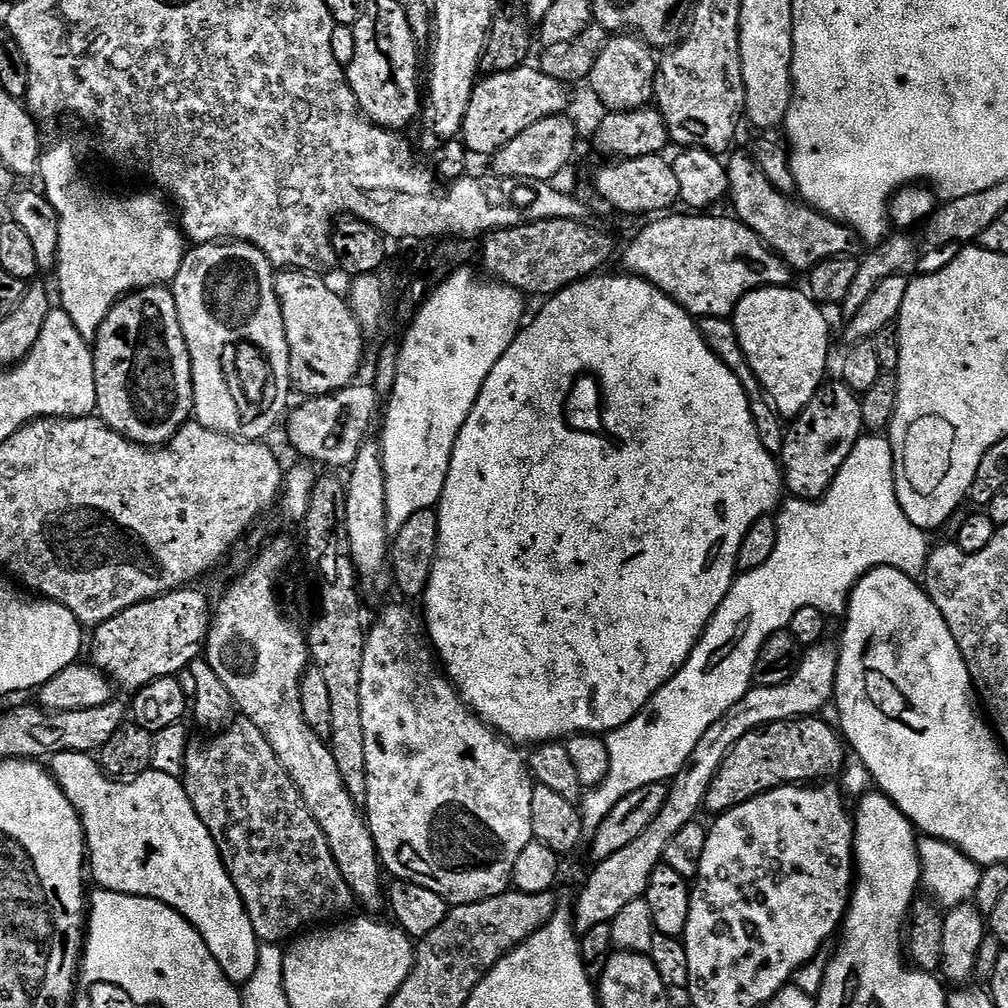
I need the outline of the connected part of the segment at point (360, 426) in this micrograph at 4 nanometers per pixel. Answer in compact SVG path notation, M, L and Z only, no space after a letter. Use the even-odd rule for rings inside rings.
M353 382L330 396L313 396L291 409L286 416L288 440L294 451L313 465L325 464L325 469L347 469L359 450L372 436L372 423L377 423L382 400L371 383ZM376 411L377 416L376 416ZM305 456L305 457L304 457ZM313 460L313 461L312 461Z

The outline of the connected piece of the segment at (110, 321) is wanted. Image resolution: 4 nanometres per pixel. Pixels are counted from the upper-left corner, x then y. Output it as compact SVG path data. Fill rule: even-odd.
M156 284L123 296L110 314L106 314L106 322L102 322L91 349L96 412L110 431L116 431L134 443L158 449L161 444L167 444L183 424L189 423L194 402L190 350L182 334L182 322L178 322L178 306L171 287Z

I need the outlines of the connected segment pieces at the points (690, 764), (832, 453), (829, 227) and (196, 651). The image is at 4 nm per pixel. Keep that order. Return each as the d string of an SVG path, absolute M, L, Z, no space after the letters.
M821 642L807 649L800 657L800 665L790 678L790 682L782 682L782 686L755 686L748 689L748 693L730 710L722 714L714 722L714 726L706 729L702 739L694 745L690 758L686 758L686 766L678 770L678 774L672 777L668 784L666 794L666 806L658 813L658 818L642 830L639 838L634 838L630 846L617 850L610 854L610 858L599 861L596 869L588 876L580 897L576 900L576 916L574 912L574 927L577 933L583 934L586 930L594 930L594 926L611 924L612 919L622 911L626 905L635 900L643 900L650 874L662 863L666 854L666 845L682 826L693 823L696 815L701 815L706 798L706 790L710 790L710 782L714 782L714 774L718 774L718 766L730 754L732 747L738 742L738 738L746 738L754 730L758 730L764 724L773 724L779 720L794 720L798 716L814 716L820 713L827 704L833 703L836 695L836 675L838 674L838 658L840 657L835 643Z
M839 378L829 379L820 385L820 388L806 402L806 410L802 410L791 421L788 433L784 436L784 445L778 451L778 463L782 469L785 489L798 500L821 500L830 490L838 470L842 470L842 462L850 458L850 450L859 442L862 433L865 431L862 418L861 397L846 386Z
M744 154L734 157L733 160L729 159L727 166L733 208L731 211L735 219L741 220L750 230L754 230L754 234L758 234L777 256L781 256L789 268L804 274L826 258L861 255L862 241L854 229L839 224L837 220L830 219L803 202L797 202L793 197L783 196L768 181L766 174L762 174L751 155Z
M189 586L187 588L178 588L174 592L163 592L162 595L156 596L153 600L143 600L140 604L130 606L126 610L122 610L114 618L110 618L106 622L95 625L93 634L90 636L90 648L92 644L91 663L99 672L104 673L117 689L125 688L128 694L135 694L142 686L146 686L150 682L154 682L158 678L166 678L167 676L177 676L178 673L185 671L188 665L194 661L201 659L204 641L206 639L206 629L210 619L210 600L208 604L208 596L200 589L200 586Z

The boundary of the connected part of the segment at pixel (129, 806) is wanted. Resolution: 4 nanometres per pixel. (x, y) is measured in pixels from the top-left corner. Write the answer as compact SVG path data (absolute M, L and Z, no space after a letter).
M63 752L51 757L50 771L52 777L56 779L56 785L64 789L66 798L75 803L76 811L80 813L86 837L86 852L90 857L91 879L93 876L100 883L97 885L101 889L110 892L125 892L128 896L149 896L151 900L160 900L166 906L173 908L178 914L182 914L182 918L186 918L186 922L190 922L190 926L194 926L194 930L198 930L198 934L202 934L202 938L206 942L206 950L210 950L210 954L214 954L214 962L218 962L218 966L222 966L226 978L230 978L230 982L237 986L248 984L250 978L254 978L254 970L258 968L258 954L260 953L261 941L256 939L254 926L250 926L250 914L246 914L242 898L238 894L238 890L234 886L234 882L222 862L218 846L214 842L210 830L206 830L202 818L198 818L198 814L186 794L183 783L179 779L171 777L170 774L155 772L153 770L143 772L132 780L123 782L114 780L102 771L97 757L87 752Z

